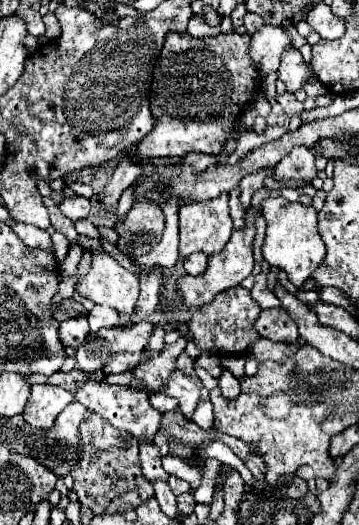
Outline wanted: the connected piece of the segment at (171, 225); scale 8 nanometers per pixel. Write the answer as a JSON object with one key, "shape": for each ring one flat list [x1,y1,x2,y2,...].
{"shape":[[171,199,161,205,165,213,165,231,161,241,155,245,153,251,149,251,143,257,135,257,135,263,139,267,153,267,157,261,167,261,167,267,173,267,179,259,179,225,177,225,177,211,179,203,177,199]]}

